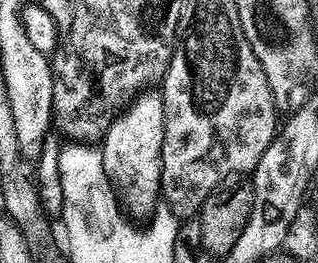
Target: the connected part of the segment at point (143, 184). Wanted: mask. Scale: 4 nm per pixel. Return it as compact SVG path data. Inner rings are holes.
M143 91L131 97L115 114L111 126L103 134L101 152L105 175L109 175L111 185L128 210L150 210L156 204L154 201L160 198L161 147L164 139L165 111L163 95L159 91Z

